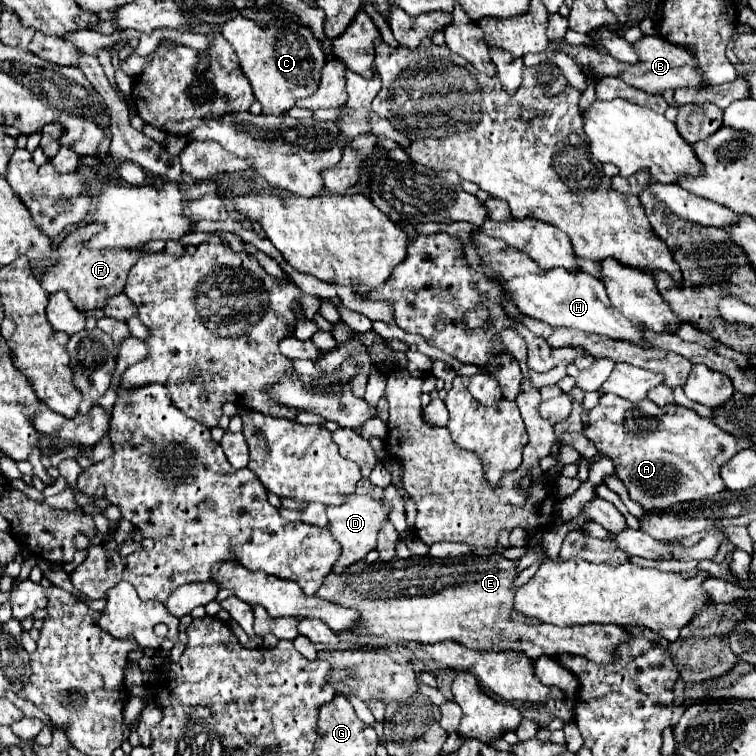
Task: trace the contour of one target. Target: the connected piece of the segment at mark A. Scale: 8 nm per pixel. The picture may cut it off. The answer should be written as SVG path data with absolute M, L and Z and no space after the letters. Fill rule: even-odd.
M602 394L598 406L588 410L588 426L582 434L594 442L598 452L614 460L616 476L644 510L664 510L722 492L720 466L736 452L752 446L744 438L726 434L696 410L676 404L660 408L652 400L632 404L616 394Z

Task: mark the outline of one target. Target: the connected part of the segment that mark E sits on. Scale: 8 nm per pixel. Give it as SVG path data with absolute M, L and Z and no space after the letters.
M500 552L488 556L464 554L436 562L432 562L432 556L396 556L388 564L368 564L362 560L342 574L330 572L316 596L344 608L356 608L356 612L360 612L360 624L352 628L354 634L372 634L416 644L454 640L472 650L516 650L530 658L568 652L598 664L612 662L616 644L628 638L628 632L616 624L584 624L576 630L544 622L536 626L516 622L512 618L516 576L518 570L512 560Z

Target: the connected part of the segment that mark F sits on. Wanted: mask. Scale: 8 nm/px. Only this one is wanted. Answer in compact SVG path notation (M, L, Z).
M84 224L84 226L76 226L60 244L58 250L62 252L62 256L52 264L46 266L42 276L40 276L40 284L48 294L56 294L58 290L64 290L68 294L68 298L72 300L72 304L80 310L80 312L92 312L92 310L102 310L106 300L112 296L118 296L120 292L124 292L126 286L126 276L128 270L132 268L132 264L136 264L136 260L140 258L140 248L124 248L124 250L86 250L82 246L82 242L86 242L92 234L100 232L102 228L96 224Z

